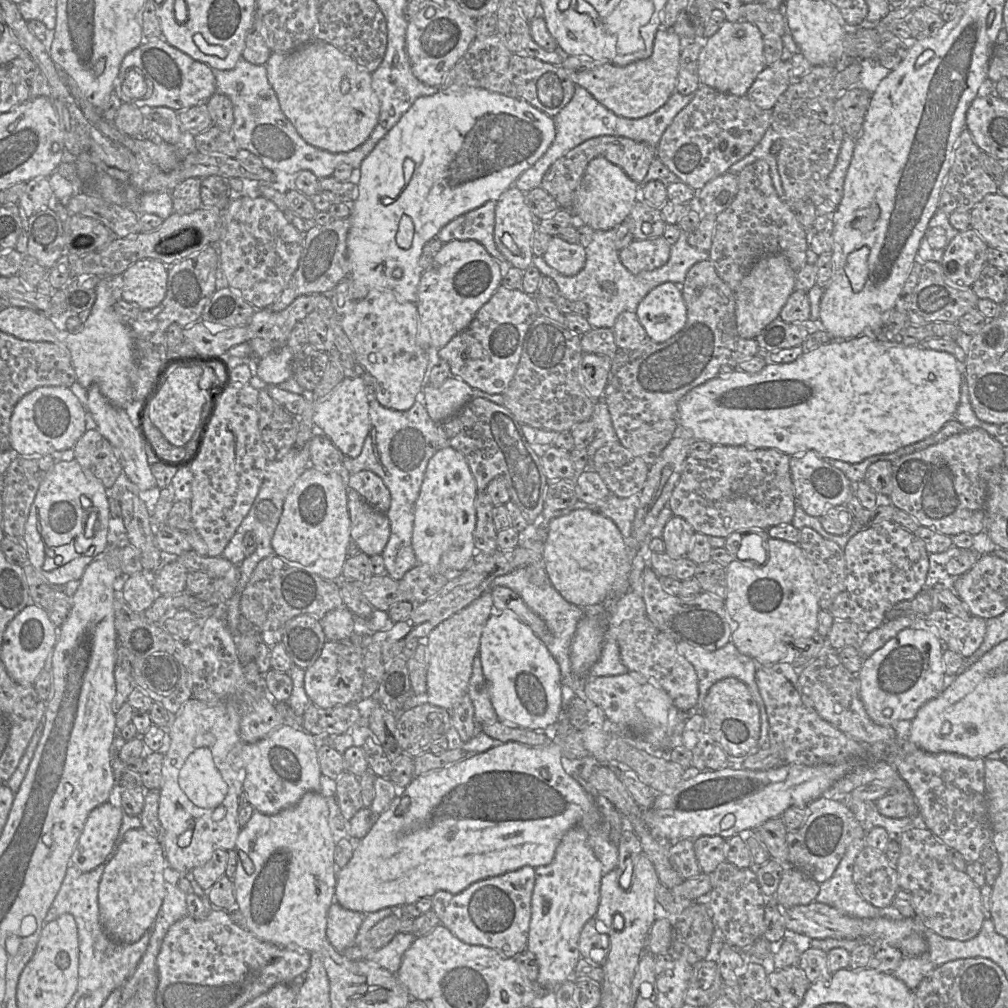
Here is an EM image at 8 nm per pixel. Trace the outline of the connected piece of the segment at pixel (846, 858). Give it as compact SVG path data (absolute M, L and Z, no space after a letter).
M865 836L856 837L848 846L833 875L820 884L815 901L824 903L854 918L903 919L894 907L877 908L858 893L853 881L853 867L858 854L866 846Z

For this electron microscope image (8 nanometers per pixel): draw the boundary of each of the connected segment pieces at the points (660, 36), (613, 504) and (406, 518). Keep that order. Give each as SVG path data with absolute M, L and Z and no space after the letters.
M659 28L650 57L618 66L595 62L587 57L565 56L561 67L576 86L585 88L599 103L614 114L626 118L645 117L661 106L676 91L682 39L672 30Z
M610 492L610 494L595 504L587 504L577 501L574 505L576 509L590 508L608 518L610 518L620 530L624 538L631 536L632 523L640 501L640 493L629 497L621 498Z
M368 395L371 430L357 458L344 456L343 466L349 474L362 470L378 475L388 488L391 503L385 513L390 522L390 537L381 553L386 574L399 581L404 574L418 564L412 548L412 533L416 500L420 493L426 467L438 450L438 424L429 416L426 408L415 401L407 411L391 410Z

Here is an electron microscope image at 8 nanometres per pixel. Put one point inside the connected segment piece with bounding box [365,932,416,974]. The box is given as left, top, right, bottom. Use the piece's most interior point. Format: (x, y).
(389, 957)

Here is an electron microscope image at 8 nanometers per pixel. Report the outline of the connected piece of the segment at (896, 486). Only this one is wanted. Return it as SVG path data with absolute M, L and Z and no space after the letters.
M981 428L967 429L961 433L952 435L944 441L928 446L922 450L904 455L894 461L890 461L892 466L892 491L888 497L888 502L895 506L897 509L902 510L913 516L920 526L927 527L935 532L941 533L946 536L955 536L961 533L979 534L984 531L984 517L985 517L985 502L988 490L989 481L993 474L1002 466L1004 466L1004 447L985 430Z

